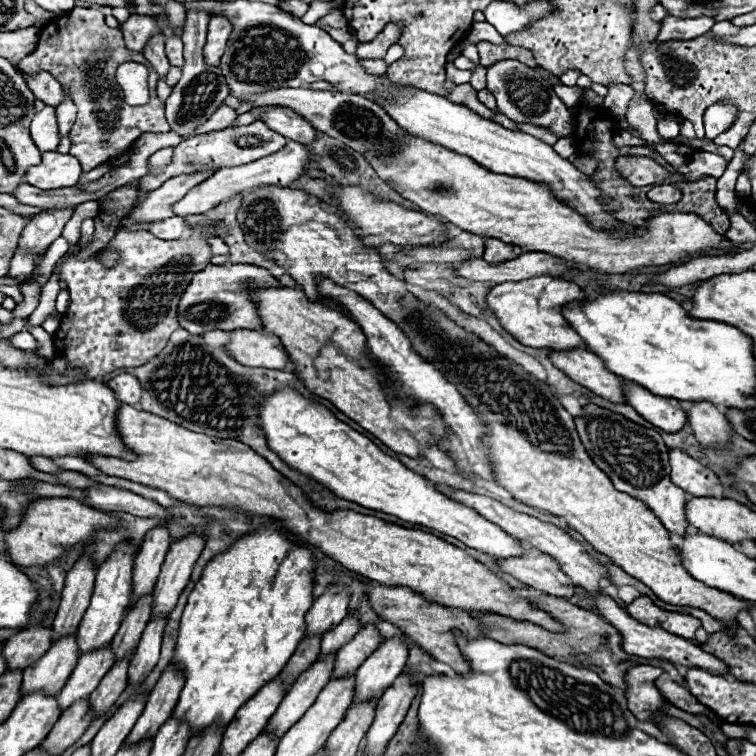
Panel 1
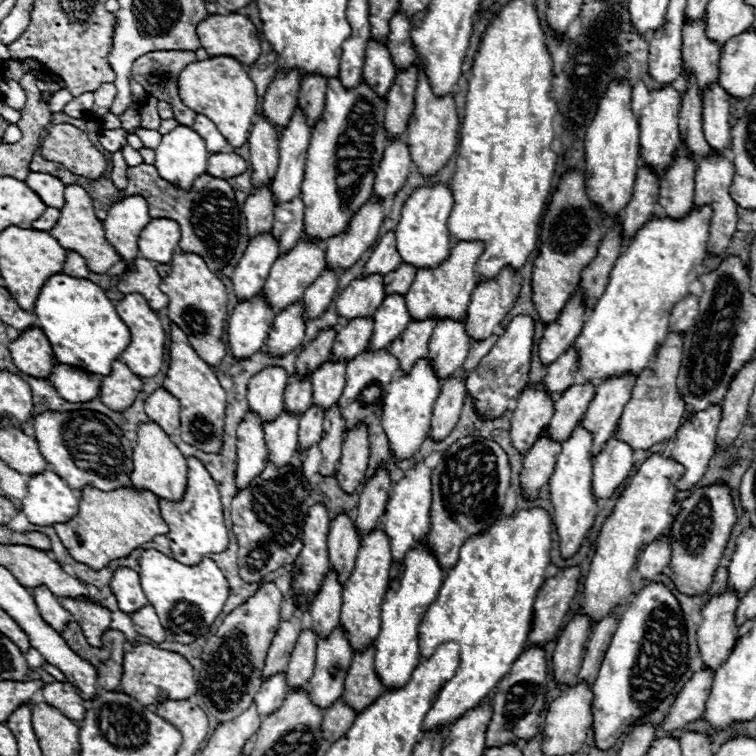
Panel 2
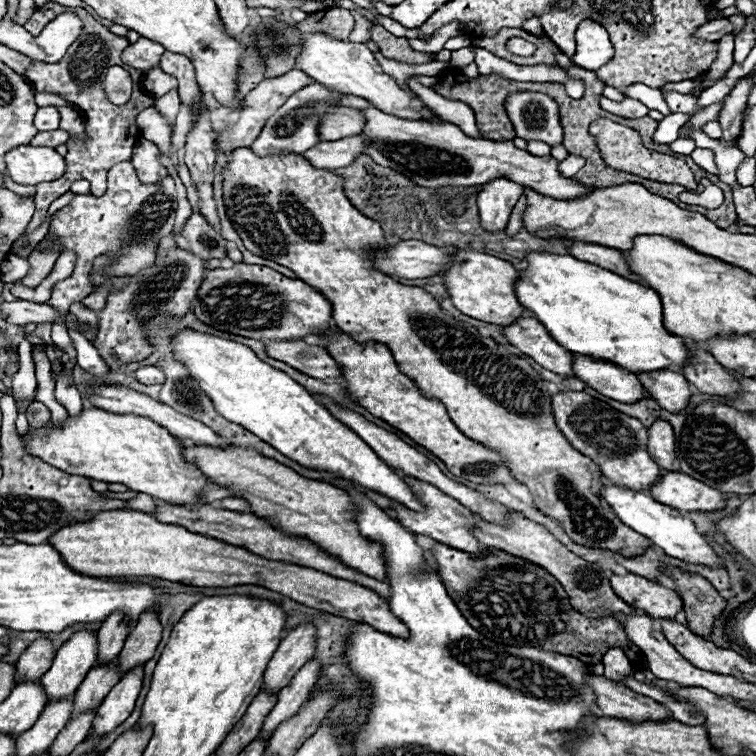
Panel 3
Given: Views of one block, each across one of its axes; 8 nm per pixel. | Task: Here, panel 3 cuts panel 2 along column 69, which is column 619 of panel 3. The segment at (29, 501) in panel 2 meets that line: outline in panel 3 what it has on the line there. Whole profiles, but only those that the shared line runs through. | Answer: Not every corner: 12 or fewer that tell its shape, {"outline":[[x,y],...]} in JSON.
{"outline":[[602,480],[602,498],[668,556],[722,566],[690,518]]}

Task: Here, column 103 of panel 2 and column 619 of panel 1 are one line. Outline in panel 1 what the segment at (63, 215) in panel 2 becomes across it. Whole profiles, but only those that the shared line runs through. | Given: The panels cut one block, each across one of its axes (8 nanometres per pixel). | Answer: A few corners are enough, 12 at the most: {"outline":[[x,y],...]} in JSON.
{"outline":[[408,136],[378,176],[458,228],[624,274],[740,248],[692,212],[598,230]]}

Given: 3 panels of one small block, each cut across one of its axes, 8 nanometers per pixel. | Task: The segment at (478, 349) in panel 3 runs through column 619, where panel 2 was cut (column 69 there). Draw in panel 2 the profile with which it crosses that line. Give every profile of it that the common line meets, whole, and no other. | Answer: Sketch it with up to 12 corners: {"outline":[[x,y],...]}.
{"outline":[[84,486],[54,530],[74,560],[100,570],[166,534],[158,498]]}

